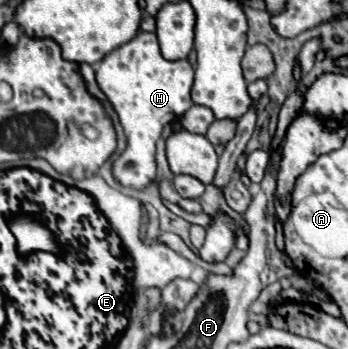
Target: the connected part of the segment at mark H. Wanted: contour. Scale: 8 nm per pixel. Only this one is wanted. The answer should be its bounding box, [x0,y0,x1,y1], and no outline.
[96,31,194,189]

